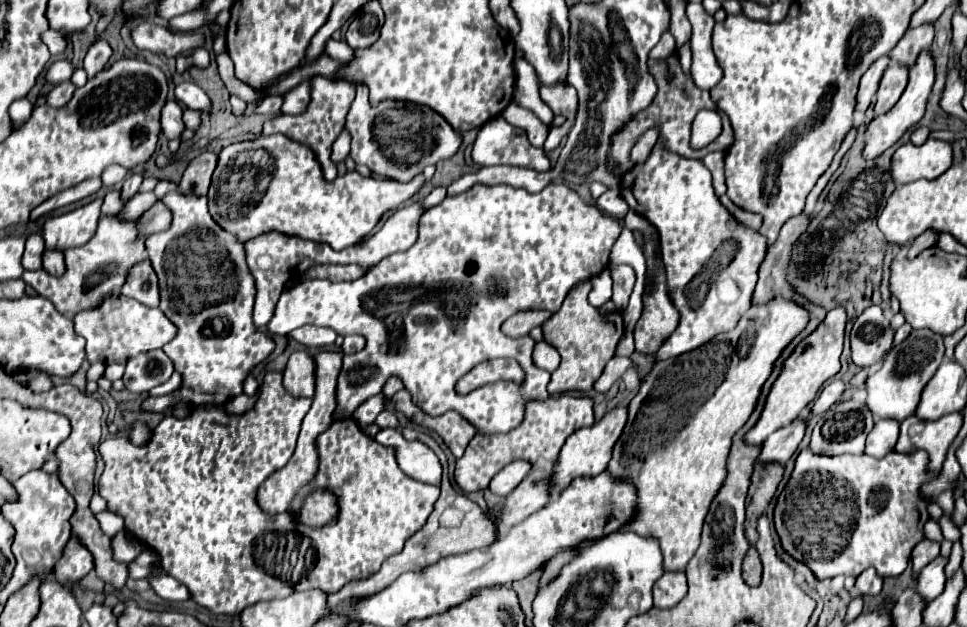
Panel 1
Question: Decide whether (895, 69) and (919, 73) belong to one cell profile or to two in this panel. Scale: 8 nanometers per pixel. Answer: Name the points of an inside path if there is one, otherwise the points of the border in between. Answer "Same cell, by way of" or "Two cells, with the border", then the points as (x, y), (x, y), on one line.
Two cells, with the border (876, 116), (887, 114), (896, 105), (896, 102), (898, 102), (898, 100), (902, 97), (902, 94), (904, 93), (906, 86), (908, 85), (909, 67)

